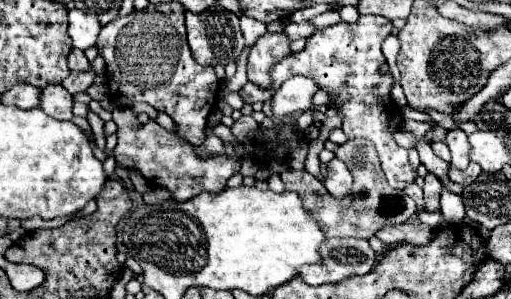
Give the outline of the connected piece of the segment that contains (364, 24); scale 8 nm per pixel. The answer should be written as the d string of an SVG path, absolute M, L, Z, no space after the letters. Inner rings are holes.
M361 16L357 24L345 24L339 22L335 26L329 26L323 32L315 32L313 36L307 38L307 46L303 52L289 54L277 66L271 70L271 86L263 90L261 86L247 82L241 90L239 96L243 98L245 104L253 102L267 102L273 98L277 88L291 76L309 76L317 82L319 88L323 88L331 102L329 106L337 106L339 114L343 116L343 126L341 130L347 134L347 138L363 136L375 142L375 148L381 158L383 172L387 176L389 186L403 190L405 186L413 184L417 174L411 168L407 160L407 150L401 148L393 134L401 130L401 114L399 106L391 100L391 88L393 88L393 76L381 72L381 64L385 64L383 52L381 52L381 42L391 34L393 24L387 18L381 16Z

